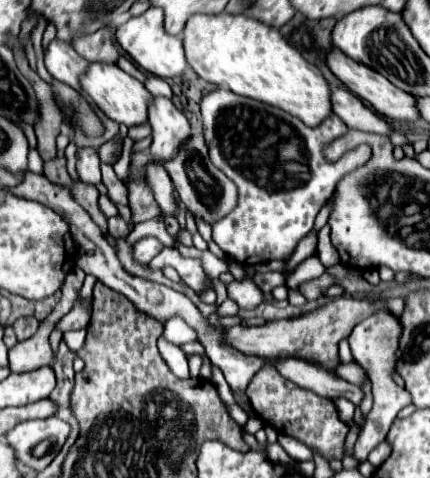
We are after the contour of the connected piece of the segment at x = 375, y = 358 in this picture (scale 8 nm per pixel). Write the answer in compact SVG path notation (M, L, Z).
M378 310L374 316L364 318L362 322L358 322L352 330L352 334L348 336L354 360L370 372L370 382L372 382L372 394L374 394L374 406L366 416L364 426L360 428L356 446L354 446L354 458L358 462L364 462L368 458L368 454L380 444L384 442L392 420L396 418L396 414L412 404L412 396L408 394L406 388L400 388L394 380L392 380L392 372L394 372L394 356L396 356L396 346L398 346L398 338L400 338L400 322L398 318L394 318L388 310Z

